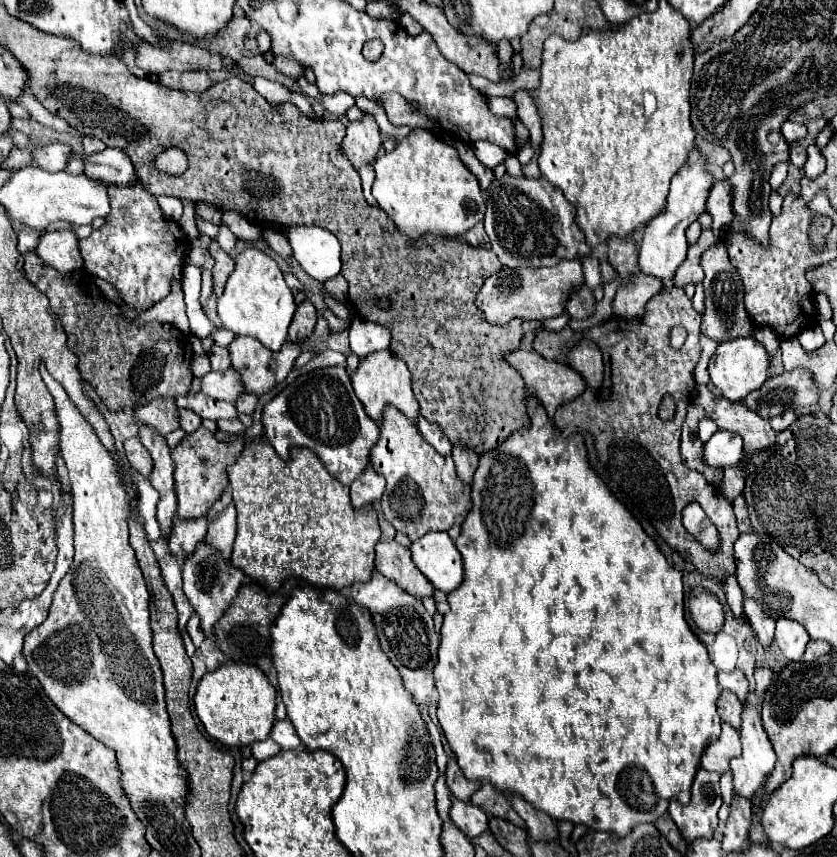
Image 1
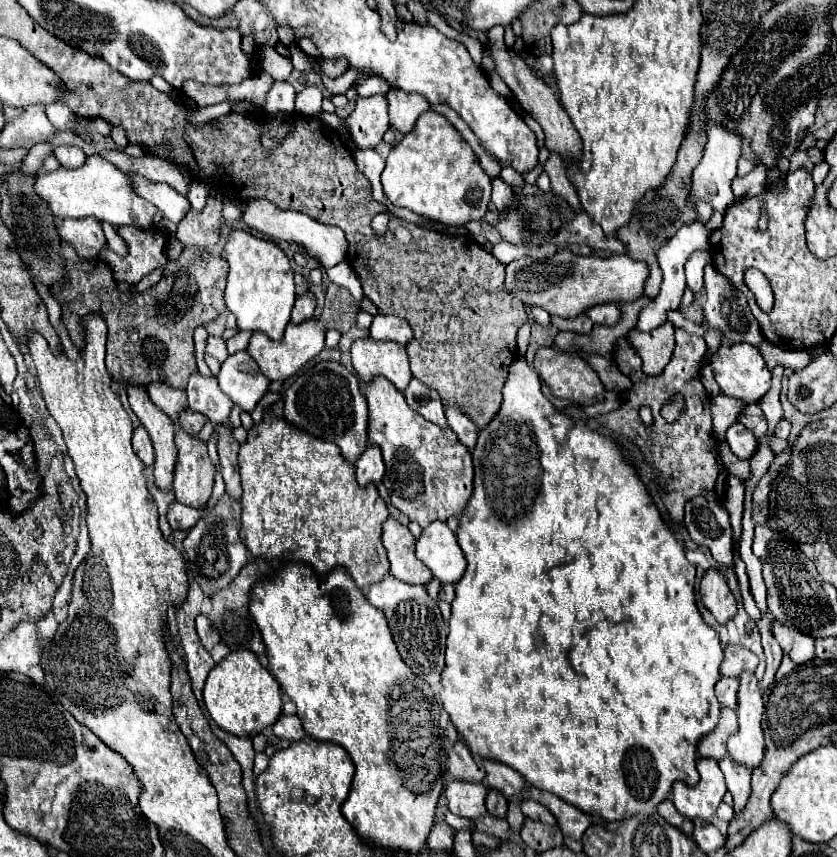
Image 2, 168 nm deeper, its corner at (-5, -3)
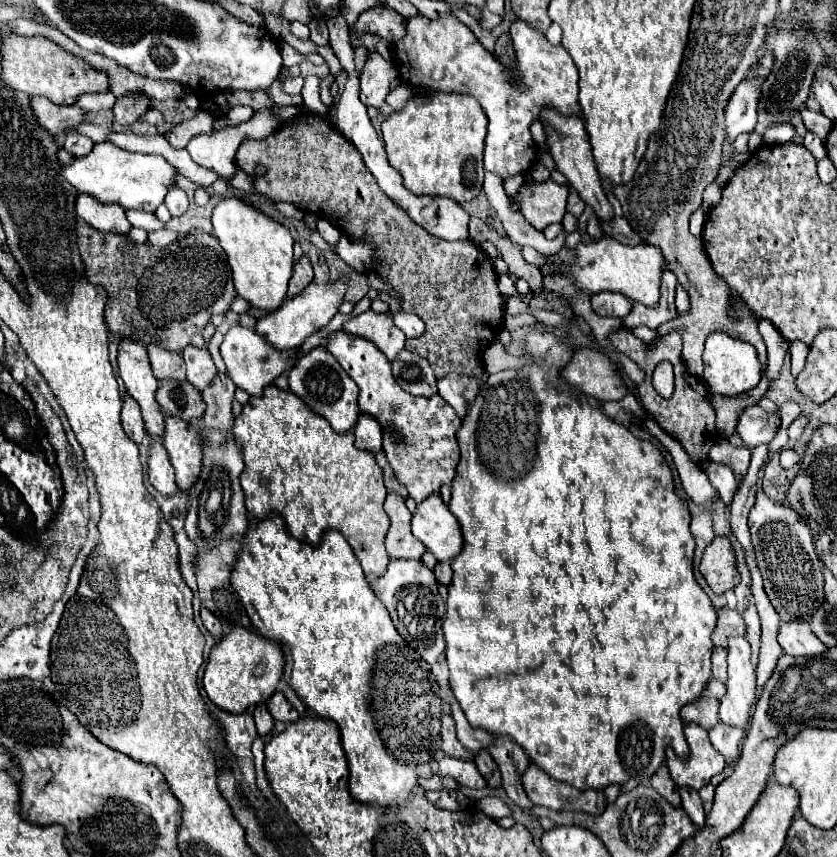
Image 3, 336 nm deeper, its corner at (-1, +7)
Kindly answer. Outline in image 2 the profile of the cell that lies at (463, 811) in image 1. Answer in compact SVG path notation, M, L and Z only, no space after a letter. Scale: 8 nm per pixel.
M448 782L444 796L448 800L448 808L456 816L464 816L468 820L476 820L486 814L486 786L472 782Z

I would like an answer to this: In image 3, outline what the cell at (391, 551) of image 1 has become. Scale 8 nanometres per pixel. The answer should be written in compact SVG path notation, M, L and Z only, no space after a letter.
M390 492L386 502L384 502L384 510L390 516L390 530L386 534L386 550L390 554L390 558L414 558L418 560L426 548L420 540L416 540L412 536L410 530L410 512L404 504L404 498L396 492Z

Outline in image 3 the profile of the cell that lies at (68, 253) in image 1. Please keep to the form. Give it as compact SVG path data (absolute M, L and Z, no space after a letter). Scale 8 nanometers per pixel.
M80 194L76 200L76 214L100 232L128 234L132 224L126 218L126 210L120 204L104 204L90 194Z

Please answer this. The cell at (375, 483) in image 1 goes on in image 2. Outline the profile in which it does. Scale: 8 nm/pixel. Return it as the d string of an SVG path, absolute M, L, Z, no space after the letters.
M368 446L368 450L356 460L356 480L364 488L368 484L380 484L384 478L386 466L380 454L380 448Z

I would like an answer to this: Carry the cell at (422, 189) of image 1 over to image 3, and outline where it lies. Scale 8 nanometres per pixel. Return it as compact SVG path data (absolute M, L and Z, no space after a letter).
M436 92L412 96L402 110L392 112L382 122L382 136L388 162L400 172L410 192L446 196L462 204L482 190L486 126L488 118L474 96Z

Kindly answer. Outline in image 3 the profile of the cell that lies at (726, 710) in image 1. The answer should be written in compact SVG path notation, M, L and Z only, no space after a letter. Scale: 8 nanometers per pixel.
M714 646L712 652L712 676L718 680L726 680L726 648Z

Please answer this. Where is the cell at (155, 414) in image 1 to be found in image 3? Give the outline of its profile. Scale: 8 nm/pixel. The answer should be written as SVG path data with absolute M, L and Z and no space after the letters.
M148 344L148 356L152 362L152 372L158 380L164 380L164 378L184 380L186 368L180 352L168 352L158 344Z

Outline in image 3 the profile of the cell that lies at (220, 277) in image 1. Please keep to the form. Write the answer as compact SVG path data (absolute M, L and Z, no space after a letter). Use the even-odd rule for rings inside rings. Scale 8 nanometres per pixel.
M78 220L76 234L88 280L92 280L92 284L104 286L104 290L108 292L104 318L106 328L116 336L136 338L144 344L150 344L154 340L170 352L182 352L182 348L186 348L188 344L204 348L206 342L202 338L202 330L210 322L212 312L216 312L216 302L218 312L226 312L236 298L236 288L232 284L232 270L228 266L226 252L220 248L216 236L212 234L206 234L202 230L190 230L184 238L170 242L166 248L154 248L150 242L134 244L122 234L98 232L84 220ZM150 328L156 328L156 338L150 334Z

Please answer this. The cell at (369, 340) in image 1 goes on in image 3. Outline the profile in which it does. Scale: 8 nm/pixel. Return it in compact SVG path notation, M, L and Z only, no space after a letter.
M394 312L394 324L406 334L406 338L416 338L424 332L424 322L416 314Z

